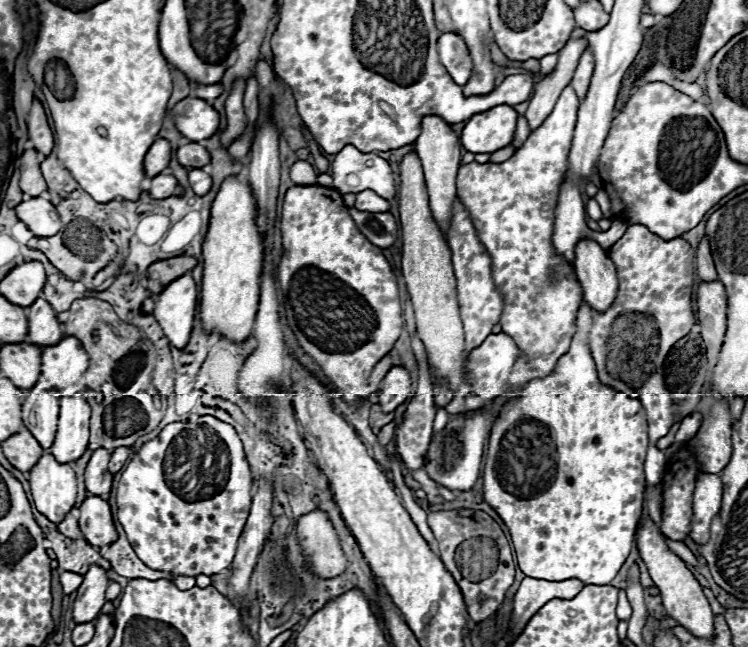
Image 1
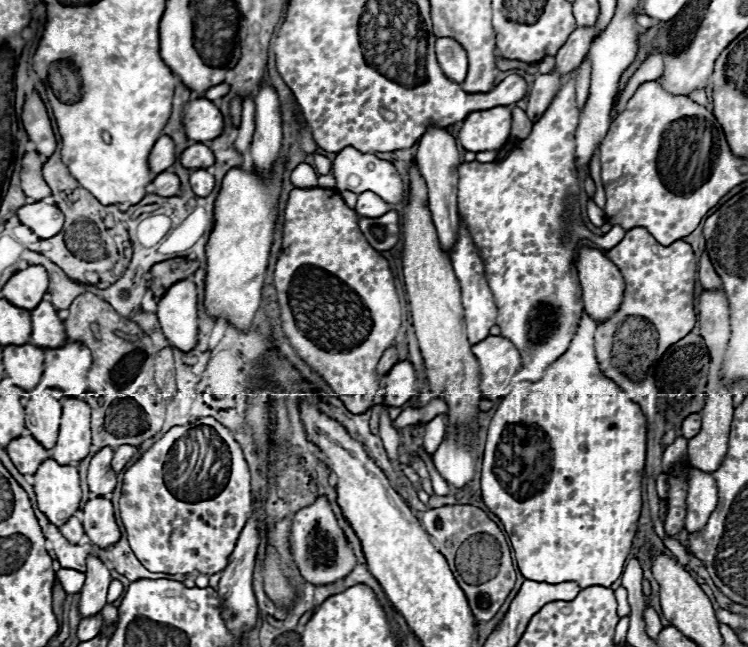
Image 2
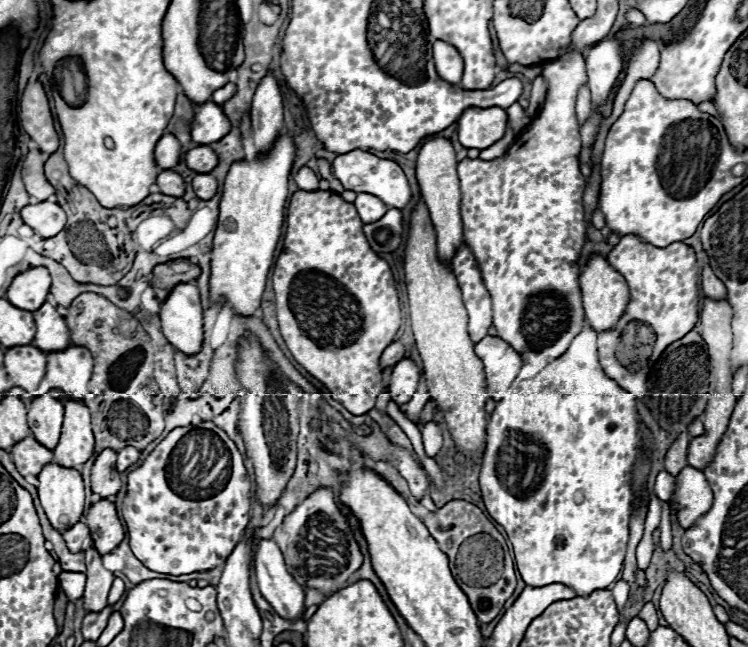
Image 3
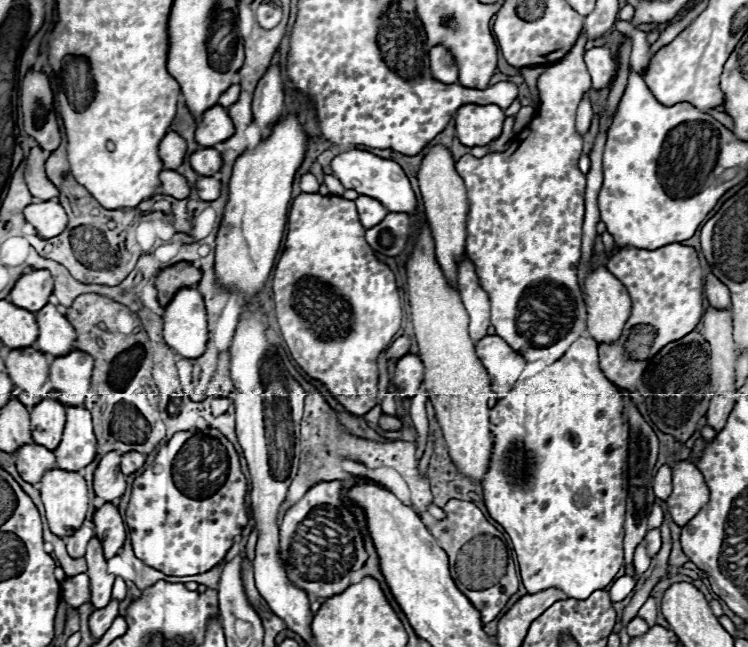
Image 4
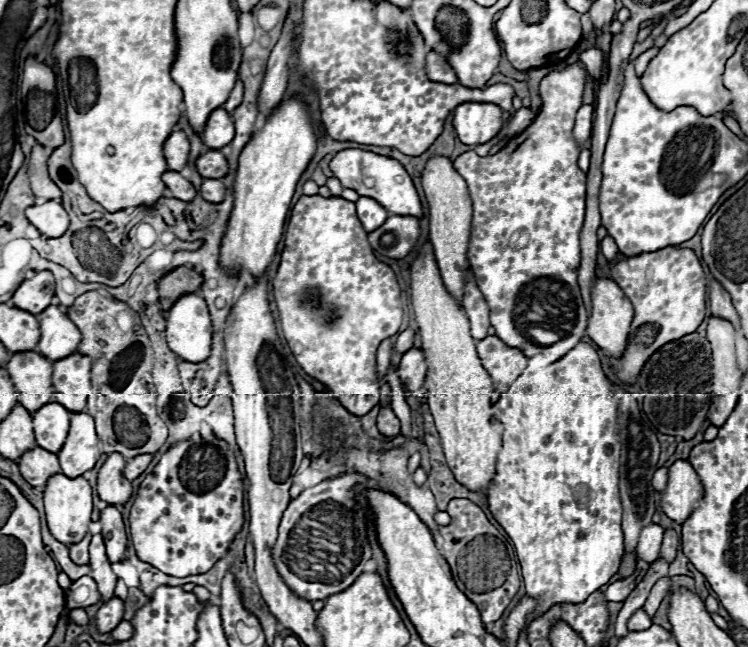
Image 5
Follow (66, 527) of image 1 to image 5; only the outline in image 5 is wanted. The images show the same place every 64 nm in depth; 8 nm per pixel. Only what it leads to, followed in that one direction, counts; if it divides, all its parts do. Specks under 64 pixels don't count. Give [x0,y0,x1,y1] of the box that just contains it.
[70,534,92,564]

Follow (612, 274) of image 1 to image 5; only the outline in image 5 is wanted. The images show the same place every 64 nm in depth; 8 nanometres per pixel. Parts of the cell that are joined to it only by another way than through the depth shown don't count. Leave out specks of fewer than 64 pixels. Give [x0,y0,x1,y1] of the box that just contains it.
[586,278,634,356]

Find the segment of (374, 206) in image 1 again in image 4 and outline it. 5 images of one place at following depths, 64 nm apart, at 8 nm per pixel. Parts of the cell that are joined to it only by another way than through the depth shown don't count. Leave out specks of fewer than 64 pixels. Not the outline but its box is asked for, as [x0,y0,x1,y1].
[354,196,388,228]

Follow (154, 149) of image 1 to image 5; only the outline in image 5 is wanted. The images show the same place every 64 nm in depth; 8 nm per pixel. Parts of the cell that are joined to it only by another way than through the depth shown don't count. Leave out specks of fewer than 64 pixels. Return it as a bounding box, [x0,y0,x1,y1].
[164,130,190,172]

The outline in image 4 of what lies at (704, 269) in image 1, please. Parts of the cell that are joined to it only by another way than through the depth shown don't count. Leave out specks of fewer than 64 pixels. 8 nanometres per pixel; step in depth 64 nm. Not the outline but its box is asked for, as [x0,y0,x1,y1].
[704,274,732,310]

